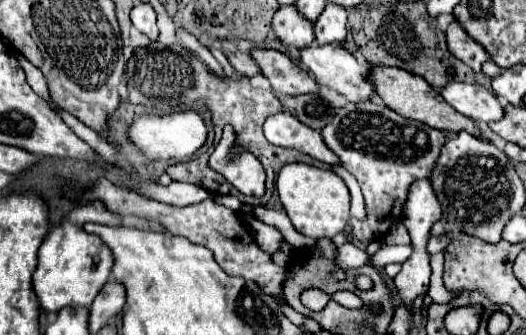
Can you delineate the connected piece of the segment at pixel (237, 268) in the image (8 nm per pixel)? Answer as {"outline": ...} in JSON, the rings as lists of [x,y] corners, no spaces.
{"outline":[[[102,178],[96,188],[92,190],[92,194],[84,194],[80,196],[80,202],[86,202],[86,200],[92,200],[92,198],[100,198],[106,202],[106,206],[114,212],[120,212],[122,216],[138,216],[138,218],[152,218],[152,220],[158,220],[168,232],[172,232],[174,236],[184,236],[188,238],[190,242],[194,244],[202,244],[206,248],[210,248],[214,252],[214,258],[218,260],[218,264],[226,270],[226,274],[232,274],[232,276],[244,276],[246,280],[254,280],[258,282],[258,286],[270,294],[270,296],[276,296],[280,300],[282,306],[286,306],[286,300],[282,296],[282,288],[284,288],[284,282],[288,280],[288,270],[286,268],[280,268],[274,264],[272,256],[270,254],[264,254],[250,228],[242,224],[242,218],[238,212],[234,212],[232,208],[226,208],[214,200],[204,200],[202,204],[194,204],[194,206],[184,206],[184,208],[176,208],[176,206],[170,206],[170,204],[164,204],[164,202],[156,202],[156,200],[148,200],[148,198],[142,198],[134,192],[126,192],[122,188],[116,188],[112,182],[108,182],[106,178]]]}

